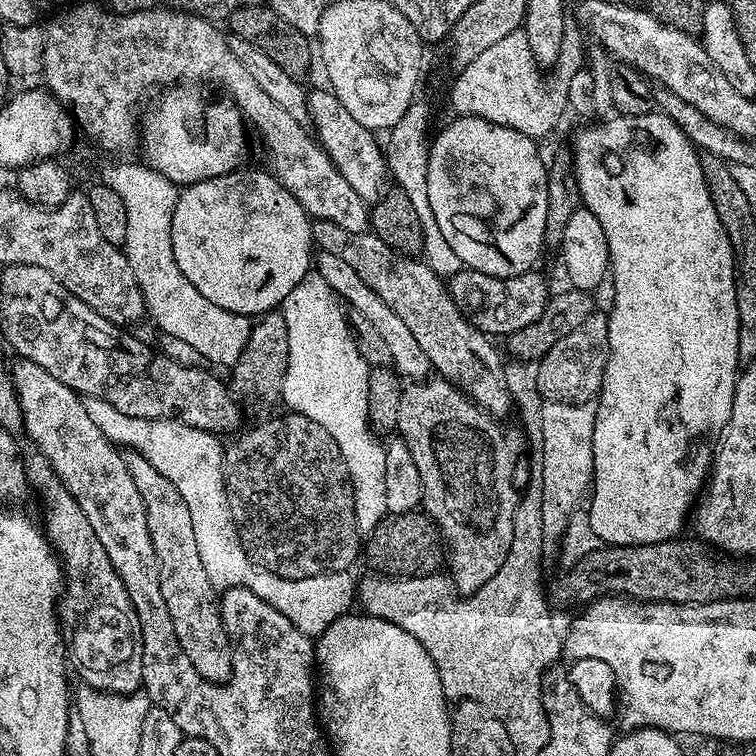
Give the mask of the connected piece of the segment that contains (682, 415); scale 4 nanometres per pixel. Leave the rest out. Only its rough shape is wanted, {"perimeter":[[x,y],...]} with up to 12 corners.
{"perimeter":[[670,117],[570,144],[606,230],[590,526],[683,533],[730,418],[736,259]]}

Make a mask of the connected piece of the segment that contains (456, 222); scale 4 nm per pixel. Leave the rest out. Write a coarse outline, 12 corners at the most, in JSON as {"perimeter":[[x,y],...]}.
{"perimeter":[[457,115],[428,146],[430,207],[464,266],[533,271],[546,160]]}

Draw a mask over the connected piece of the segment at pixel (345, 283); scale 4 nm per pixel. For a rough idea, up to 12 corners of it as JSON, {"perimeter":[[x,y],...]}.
{"perimeter":[[315,257],[326,278],[359,319],[390,349],[405,381],[429,379],[432,363],[402,318],[358,278],[344,259]]}

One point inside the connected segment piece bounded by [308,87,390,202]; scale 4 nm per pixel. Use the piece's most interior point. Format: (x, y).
(360, 159)

